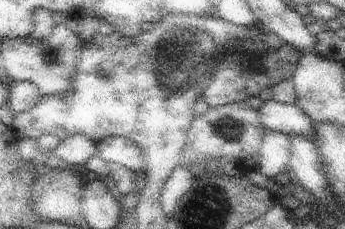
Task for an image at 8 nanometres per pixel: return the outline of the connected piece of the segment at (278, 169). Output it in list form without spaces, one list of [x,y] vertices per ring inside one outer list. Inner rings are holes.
[[[266,130],[259,147],[257,171],[270,179],[291,169],[289,137],[278,130]]]

